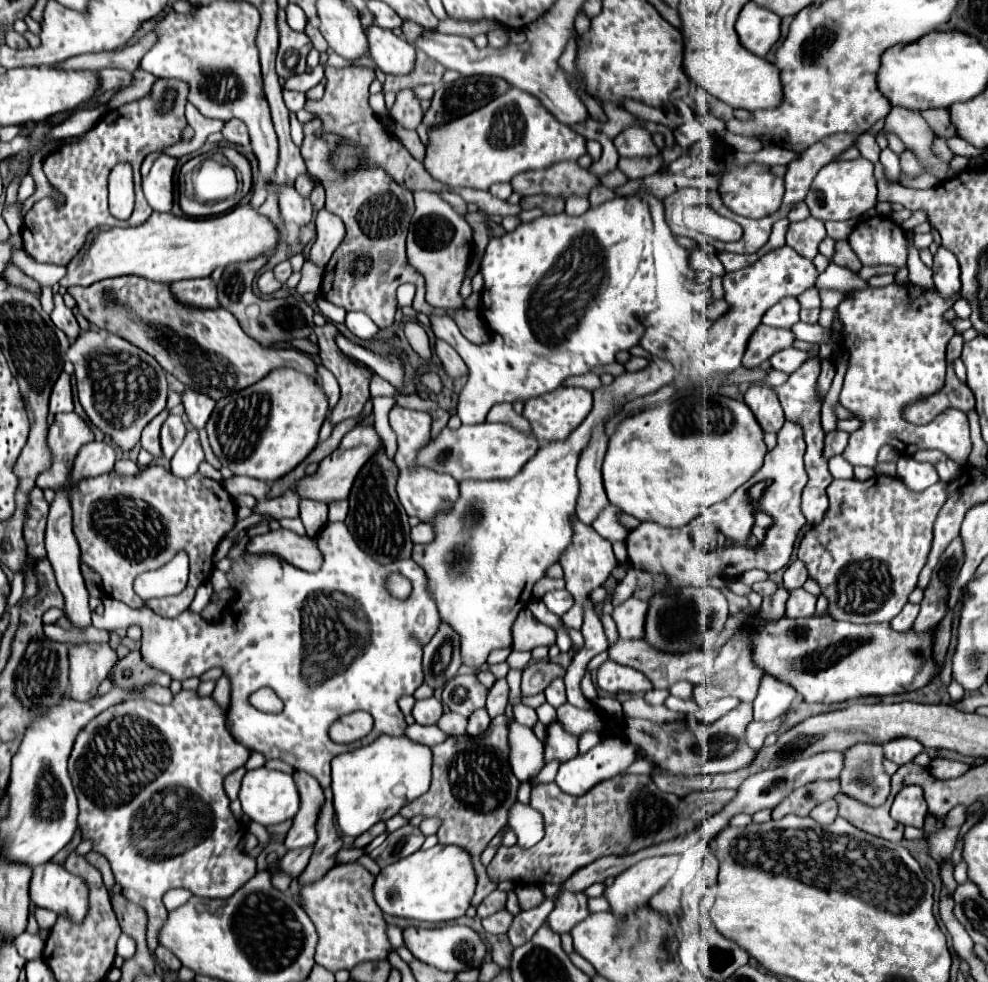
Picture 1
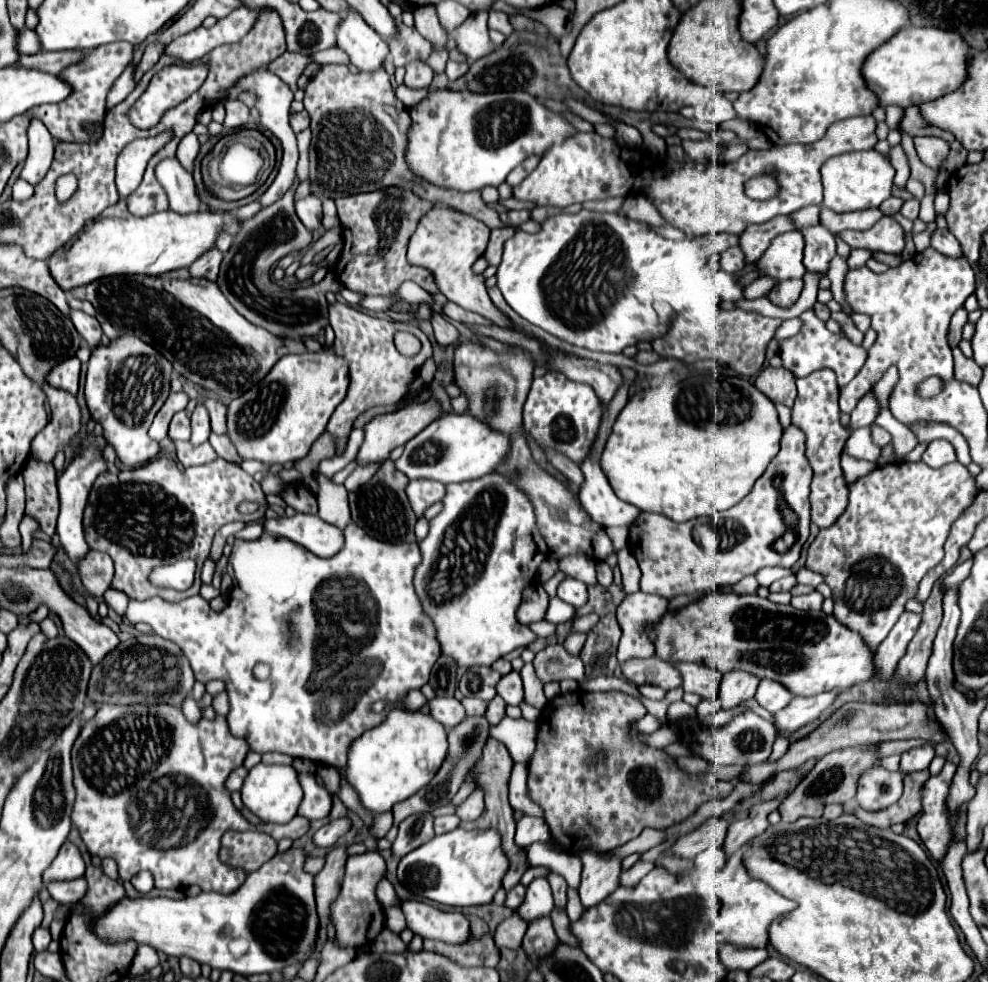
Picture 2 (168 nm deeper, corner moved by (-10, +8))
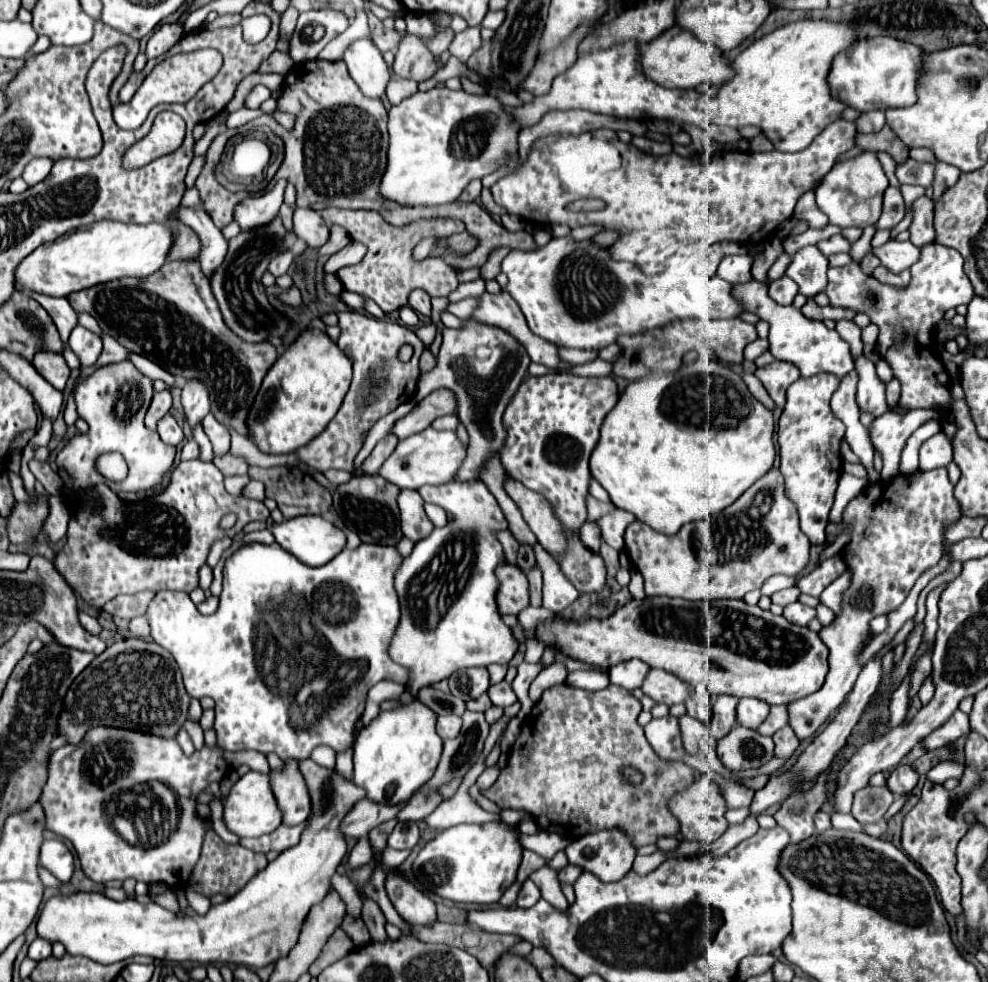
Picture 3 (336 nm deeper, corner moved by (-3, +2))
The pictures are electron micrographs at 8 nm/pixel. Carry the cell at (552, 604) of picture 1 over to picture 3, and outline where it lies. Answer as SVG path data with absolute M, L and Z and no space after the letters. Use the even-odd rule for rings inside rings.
M540 543L534 545L534 553L536 553L538 567L544 575L542 607L552 613L560 613L568 605L572 605L580 597L580 593L572 583L568 583L568 579L564 579L564 575L560 575L558 563L550 557L550 553Z

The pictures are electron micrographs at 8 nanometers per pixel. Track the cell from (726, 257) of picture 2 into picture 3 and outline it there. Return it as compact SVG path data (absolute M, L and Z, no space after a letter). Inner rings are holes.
M732 255L732 257L724 257L720 267L718 267L718 275L732 283L732 285L740 285L740 283L748 283L752 281L750 275L750 267L752 267L754 257L752 255Z

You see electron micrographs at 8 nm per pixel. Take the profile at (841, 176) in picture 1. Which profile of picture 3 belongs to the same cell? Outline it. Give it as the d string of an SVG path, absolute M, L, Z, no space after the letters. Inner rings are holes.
M860 153L848 161L836 163L816 189L818 207L828 215L828 221L838 227L868 227L874 225L882 213L882 195L888 187L888 177L874 153Z

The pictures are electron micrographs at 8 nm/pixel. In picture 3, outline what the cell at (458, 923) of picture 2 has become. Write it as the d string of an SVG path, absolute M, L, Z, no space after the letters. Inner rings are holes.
M398 869L386 873L384 887L392 905L404 921L412 925L432 925L436 921L434 901L418 891Z

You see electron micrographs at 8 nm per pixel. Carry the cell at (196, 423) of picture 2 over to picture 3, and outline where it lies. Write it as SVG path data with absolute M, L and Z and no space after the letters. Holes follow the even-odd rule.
M186 379L186 385L182 387L182 407L190 427L200 423L200 419L208 415L210 411L208 391L200 379Z

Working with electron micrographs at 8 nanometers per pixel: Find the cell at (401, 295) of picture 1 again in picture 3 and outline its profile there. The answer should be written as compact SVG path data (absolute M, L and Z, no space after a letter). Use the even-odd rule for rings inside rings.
M402 307L400 309L400 319L404 321L404 325L408 325L408 327L416 327L418 323L420 323L420 319L418 319L418 313L412 309L412 307Z

